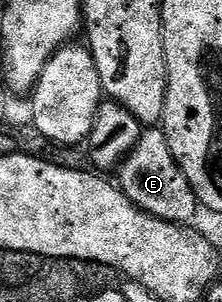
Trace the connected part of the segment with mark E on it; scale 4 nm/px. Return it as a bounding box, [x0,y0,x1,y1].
[117,129,200,225]

